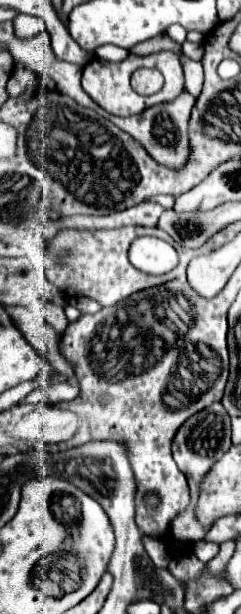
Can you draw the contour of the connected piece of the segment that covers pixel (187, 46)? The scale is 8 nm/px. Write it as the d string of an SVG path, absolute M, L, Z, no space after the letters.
M186 41L186 43L182 45L182 53L184 53L186 57L194 59L194 61L200 61L202 55L204 55L204 49L202 49L202 43L190 43L190 41Z

